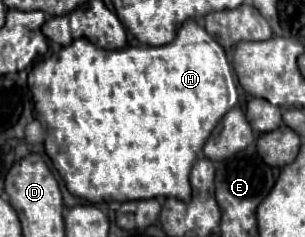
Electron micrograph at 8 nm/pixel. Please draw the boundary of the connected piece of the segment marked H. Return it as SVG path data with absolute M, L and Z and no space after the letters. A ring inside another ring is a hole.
M187 19L181 29L177 31L177 37L161 47L123 47L117 51L99 49L93 43L89 43L85 37L75 39L69 47L63 47L57 55L45 58L33 65L28 74L28 86L32 93L34 109L41 119L37 119L42 125L45 137L45 153L51 157L55 169L63 177L69 193L87 199L89 203L98 205L111 201L133 201L133 199L153 199L153 197L175 197L179 201L191 199L191 183L189 173L199 157L207 137L219 123L219 119L238 103L238 91L236 77L230 66L224 49L209 37L209 33L197 25L193 19Z

